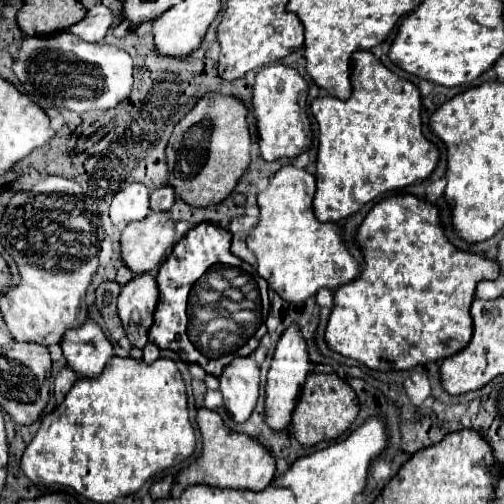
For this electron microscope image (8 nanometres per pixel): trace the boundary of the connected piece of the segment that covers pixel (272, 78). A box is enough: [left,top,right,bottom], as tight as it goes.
[253,62,313,162]

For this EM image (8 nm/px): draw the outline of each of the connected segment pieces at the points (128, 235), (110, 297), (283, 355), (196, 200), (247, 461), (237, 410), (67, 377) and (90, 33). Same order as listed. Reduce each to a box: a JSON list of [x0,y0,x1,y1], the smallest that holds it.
[[119,214,175,276],[97,282,123,340],[265,326,311,430],[167,94,251,208],[171,408,275,498],[219,358,259,422],[55,366,77,404],[69,6,113,42]]

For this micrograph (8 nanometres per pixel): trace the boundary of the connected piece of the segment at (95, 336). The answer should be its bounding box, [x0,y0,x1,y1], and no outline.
[61,320,113,378]

